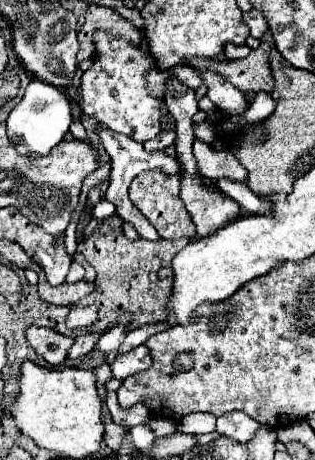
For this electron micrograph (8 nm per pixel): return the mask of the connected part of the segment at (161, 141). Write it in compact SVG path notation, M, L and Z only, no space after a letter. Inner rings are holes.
M160 131L154 139L148 139L144 143L144 147L146 147L146 151L162 151L168 145L172 145L174 139L176 139L176 131Z

